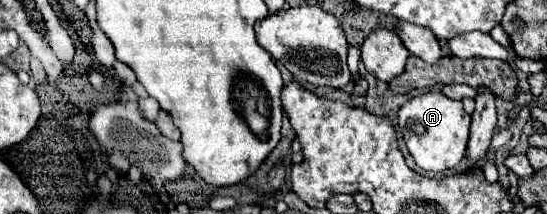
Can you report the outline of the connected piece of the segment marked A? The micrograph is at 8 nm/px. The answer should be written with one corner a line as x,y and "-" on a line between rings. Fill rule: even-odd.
430,91
404,103
398,113
398,125
410,155
424,171
442,173
446,169
452,169
462,161
466,153
470,115
462,109
460,101
448,99
440,91

